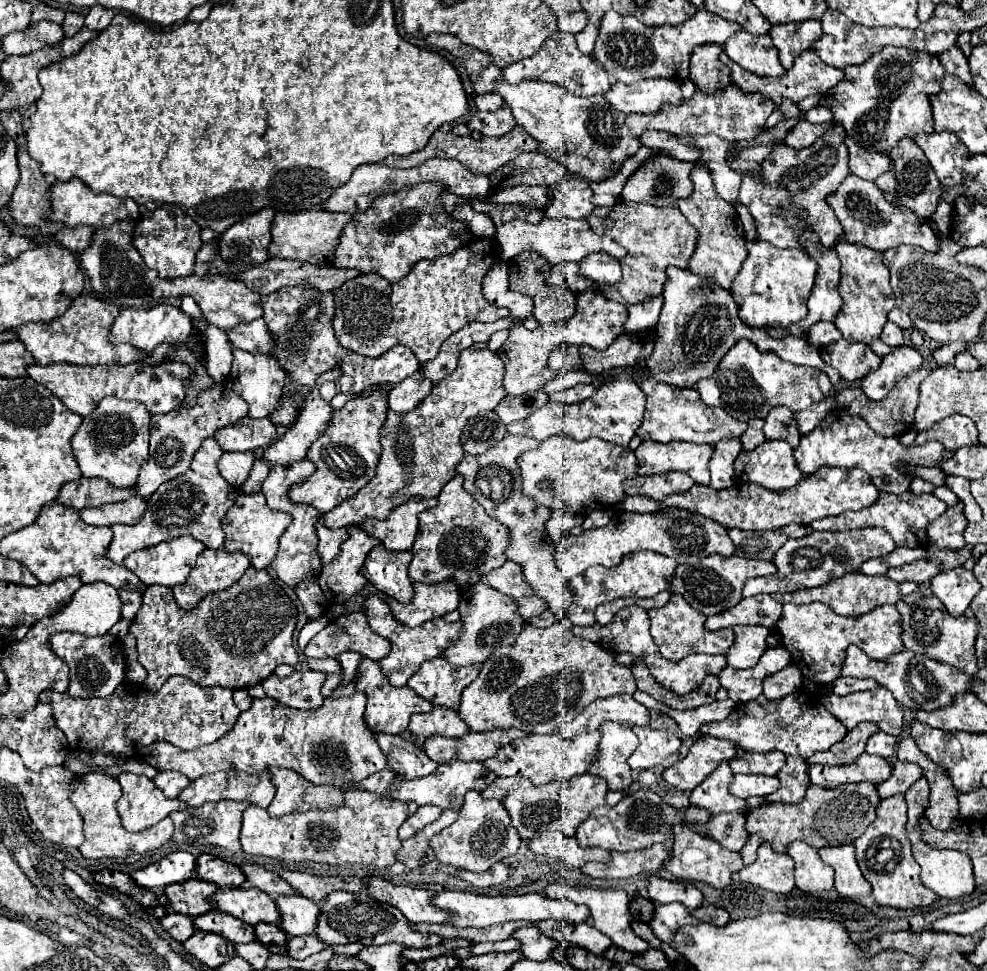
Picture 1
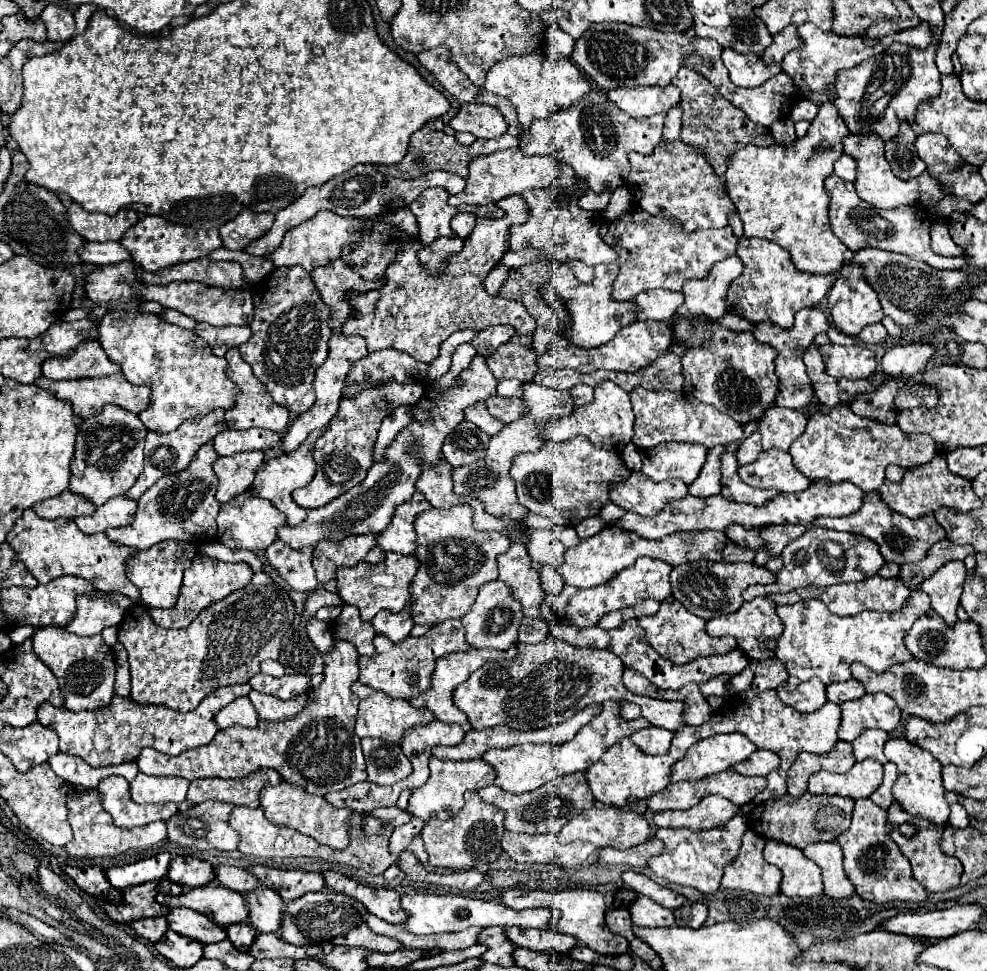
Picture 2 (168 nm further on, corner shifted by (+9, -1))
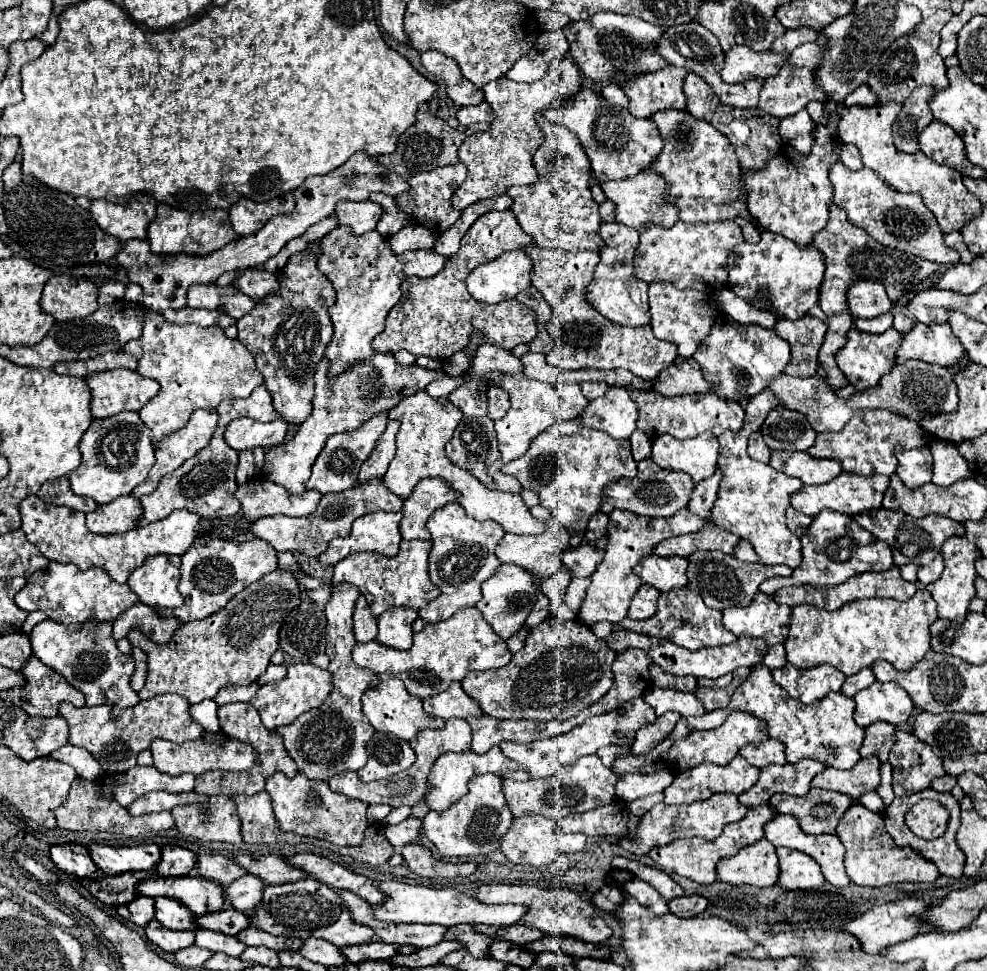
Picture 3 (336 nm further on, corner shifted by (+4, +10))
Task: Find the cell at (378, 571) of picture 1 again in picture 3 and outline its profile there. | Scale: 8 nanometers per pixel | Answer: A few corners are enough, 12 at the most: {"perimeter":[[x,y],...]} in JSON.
{"perimeter":[[403,540],[397,556],[347,556],[333,582],[361,590],[375,616],[421,610],[429,580],[431,540]]}

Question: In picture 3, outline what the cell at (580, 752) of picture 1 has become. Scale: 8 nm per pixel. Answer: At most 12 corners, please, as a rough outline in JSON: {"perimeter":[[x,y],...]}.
{"perimeter":[[633,698],[567,734],[501,744],[531,778],[609,744],[631,746],[657,716]]}

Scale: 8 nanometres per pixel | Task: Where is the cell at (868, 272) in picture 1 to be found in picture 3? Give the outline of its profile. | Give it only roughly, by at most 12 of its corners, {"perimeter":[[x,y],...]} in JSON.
{"perimeter":[[857,282],[847,292],[857,318],[875,318],[891,310],[881,284]]}

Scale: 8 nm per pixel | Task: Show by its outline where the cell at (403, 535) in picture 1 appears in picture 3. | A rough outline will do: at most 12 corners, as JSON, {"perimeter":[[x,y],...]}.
{"perimeter":[[425,478],[403,504],[403,540],[429,540],[429,516],[455,492],[441,478]]}

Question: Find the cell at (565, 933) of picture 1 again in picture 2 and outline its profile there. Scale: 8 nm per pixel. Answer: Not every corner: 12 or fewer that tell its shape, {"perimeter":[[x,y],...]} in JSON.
{"perimeter":[[508,927],[508,939],[532,951],[568,955],[574,935],[544,929]]}

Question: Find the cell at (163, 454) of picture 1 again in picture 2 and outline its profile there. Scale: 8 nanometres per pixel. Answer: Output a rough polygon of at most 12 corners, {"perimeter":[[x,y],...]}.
{"perimeter":[[224,411],[186,419],[172,433],[148,431],[144,471],[126,491],[138,501],[178,473],[226,429]]}

